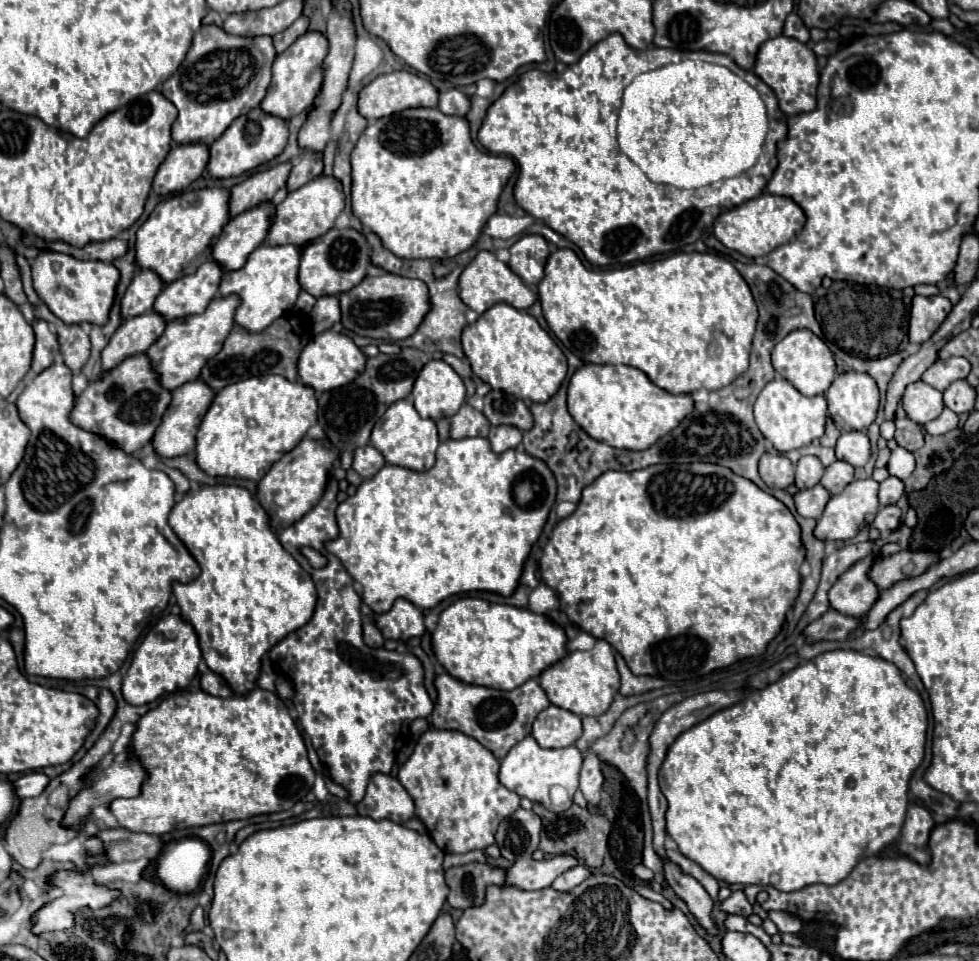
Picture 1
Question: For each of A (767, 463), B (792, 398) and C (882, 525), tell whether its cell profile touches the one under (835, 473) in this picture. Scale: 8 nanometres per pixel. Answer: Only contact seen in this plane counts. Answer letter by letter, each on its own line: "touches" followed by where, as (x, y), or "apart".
A: apart
B: apart
C: apart

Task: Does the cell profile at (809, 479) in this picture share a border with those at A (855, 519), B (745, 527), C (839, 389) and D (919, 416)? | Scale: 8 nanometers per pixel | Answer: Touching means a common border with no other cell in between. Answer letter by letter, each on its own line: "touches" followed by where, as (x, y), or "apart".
A: apart
B: apart
C: apart
D: apart

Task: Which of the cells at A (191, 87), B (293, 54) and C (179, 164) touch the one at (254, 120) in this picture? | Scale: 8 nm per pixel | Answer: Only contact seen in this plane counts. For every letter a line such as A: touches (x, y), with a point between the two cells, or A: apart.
A: touches (231, 123)
B: touches (271, 115)
C: touches (207, 159)

